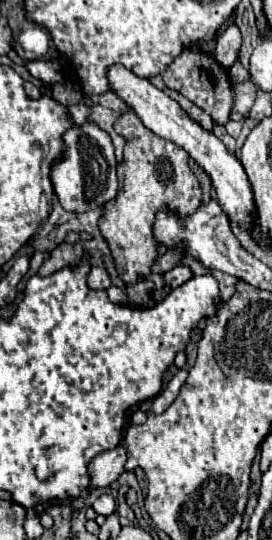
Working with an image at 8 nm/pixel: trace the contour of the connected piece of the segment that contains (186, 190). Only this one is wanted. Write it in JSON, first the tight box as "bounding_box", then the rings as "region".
{"bounding_box":[98,111,202,283],"region":[[[134,111],[122,113],[114,129],[118,135],[126,137],[128,143],[124,159],[118,165],[118,195],[104,205],[98,227],[110,247],[120,279],[124,283],[138,283],[150,275],[150,267],[158,259],[158,243],[152,235],[156,213],[168,207],[176,217],[192,215],[200,207],[202,189],[188,167],[186,151],[148,131]]]}

